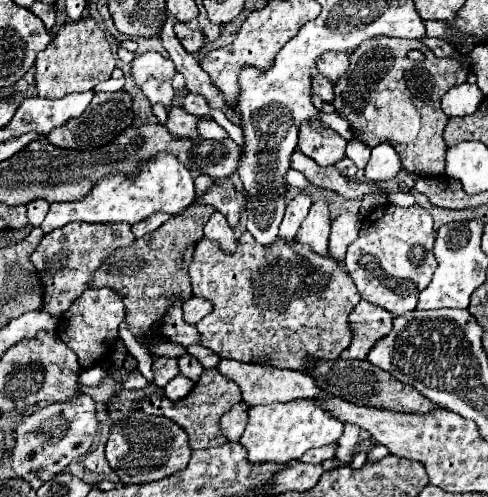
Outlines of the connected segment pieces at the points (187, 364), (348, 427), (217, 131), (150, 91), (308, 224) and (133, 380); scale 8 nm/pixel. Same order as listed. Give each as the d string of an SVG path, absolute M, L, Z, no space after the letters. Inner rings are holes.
M190 354L180 356L178 358L178 364L180 364L180 374L186 376L186 378L190 378L190 380L194 380L194 382L200 378L200 374L204 370L202 364L194 356L190 356Z
M344 424L344 434L338 440L338 450L336 450L336 458L344 464L352 462L352 456L356 452L356 446L360 442L360 428L354 424Z
M199 118L197 130L201 139L204 140L224 140L224 138L228 138L228 132L222 126L218 126L214 118Z
M148 80L148 84L144 84L142 92L144 92L144 96L148 98L148 102L152 106L154 104L164 104L166 108L172 106L174 90L172 90L172 84L170 82L164 82L164 80Z
M316 200L296 236L296 242L310 246L320 256L328 256L328 236L330 236L328 206L324 200Z
M134 370L134 372L128 376L128 380L122 382L122 386L124 386L126 390L142 390L142 388L148 386L148 380L146 380L138 370Z

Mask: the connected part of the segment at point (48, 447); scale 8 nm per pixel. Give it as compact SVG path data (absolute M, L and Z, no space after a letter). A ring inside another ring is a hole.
M80 394L78 398L72 398L68 402L56 402L36 410L14 428L16 432L16 446L12 456L14 472L24 480L32 478L48 480L54 474L60 474L72 460L84 456L90 450L96 430L98 430L96 402L88 394Z

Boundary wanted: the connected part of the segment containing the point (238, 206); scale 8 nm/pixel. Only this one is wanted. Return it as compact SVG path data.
M232 180L214 182L202 196L204 204L214 206L218 212L222 212L232 228L240 224L240 214L246 210L246 198L242 192L234 188Z

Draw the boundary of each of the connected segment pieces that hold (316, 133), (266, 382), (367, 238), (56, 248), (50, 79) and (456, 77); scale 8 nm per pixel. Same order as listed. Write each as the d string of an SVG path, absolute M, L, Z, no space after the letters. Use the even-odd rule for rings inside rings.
M308 122L304 124L304 128L300 128L298 150L310 156L320 166L332 166L340 162L344 158L346 144L348 142L340 134L320 128L320 124Z
M220 360L218 372L226 376L228 380L234 380L242 390L242 400L248 406L256 404L274 404L274 402L288 402L294 398L318 398L322 396L320 386L316 378L312 378L306 372L294 372L294 370L280 370L274 366L264 364L244 364L236 360Z
M384 204L362 220L358 240L348 248L344 270L352 276L364 300L386 308L394 316L402 316L416 308L418 294L438 268L432 252L434 240L432 216L422 206L414 204L410 208L400 208Z
M70 222L62 228L56 228L54 232L44 234L38 248L32 252L30 260L38 272L38 278L42 282L42 312L60 318L72 302L90 288L90 282L94 278L94 272L108 260L118 248L130 246L134 242L132 230L128 224L82 224L82 222Z
M82 18L78 22L66 24L56 38L46 46L36 58L36 90L40 98L64 98L72 92L88 92L98 82L108 80L116 60L110 52L110 44L104 32L98 28L96 20Z
M378 36L366 40L350 54L350 68L348 72L334 84L334 108L336 112L350 124L354 138L360 138L366 146L374 148L380 142L388 142L394 146L402 160L402 168L412 174L430 174L438 176L444 174L444 156L446 156L446 142L444 142L444 128L448 116L440 108L440 98L458 84L464 84L468 78L468 64L464 62L466 54L436 58L434 52L424 46L420 40L406 40L406 38L388 38ZM418 48L424 52L424 62L412 62L406 54Z

